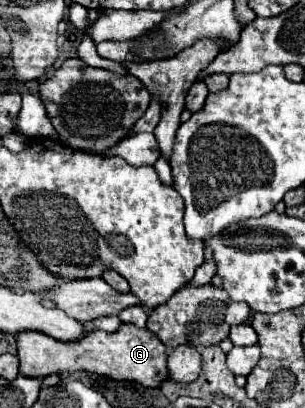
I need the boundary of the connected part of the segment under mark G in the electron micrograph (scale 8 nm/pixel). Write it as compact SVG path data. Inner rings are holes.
M122 325L116 333L92 329L90 335L80 339L80 343L60 343L38 331L24 331L18 333L16 343L20 373L24 373L26 377L46 377L62 371L90 371L118 381L138 381L144 387L158 387L160 381L168 379L164 343L156 335L152 335L152 331L132 325Z

